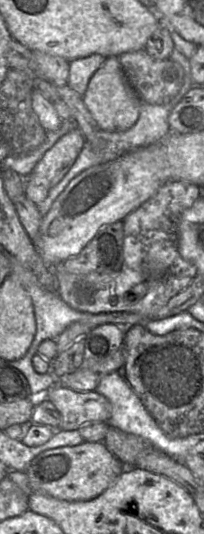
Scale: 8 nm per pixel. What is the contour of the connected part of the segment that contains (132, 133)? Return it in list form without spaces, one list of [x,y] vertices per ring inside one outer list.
[[[173,96],[167,103],[153,105],[142,103],[140,113],[135,124],[126,131],[109,132],[97,129],[91,143],[85,142],[80,154],[75,160],[67,174],[52,187],[45,200],[38,204],[39,212],[44,216],[50,210],[53,202],[62,193],[66,186],[84,170],[102,163],[109,162],[118,158],[120,155],[132,151],[137,148],[151,146],[157,144],[164,136],[170,133],[168,117],[174,106],[178,103],[182,96]]]

